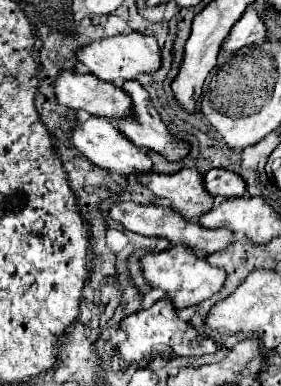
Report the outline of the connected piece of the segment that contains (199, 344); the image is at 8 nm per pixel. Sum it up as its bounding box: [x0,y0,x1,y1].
[118,298,220,368]

